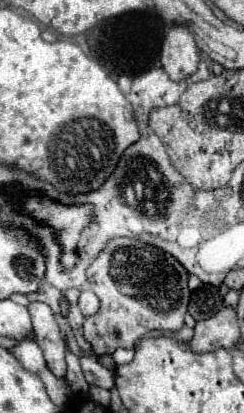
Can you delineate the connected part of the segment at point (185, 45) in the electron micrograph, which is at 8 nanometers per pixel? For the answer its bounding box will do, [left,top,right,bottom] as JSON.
[161,25,199,83]

